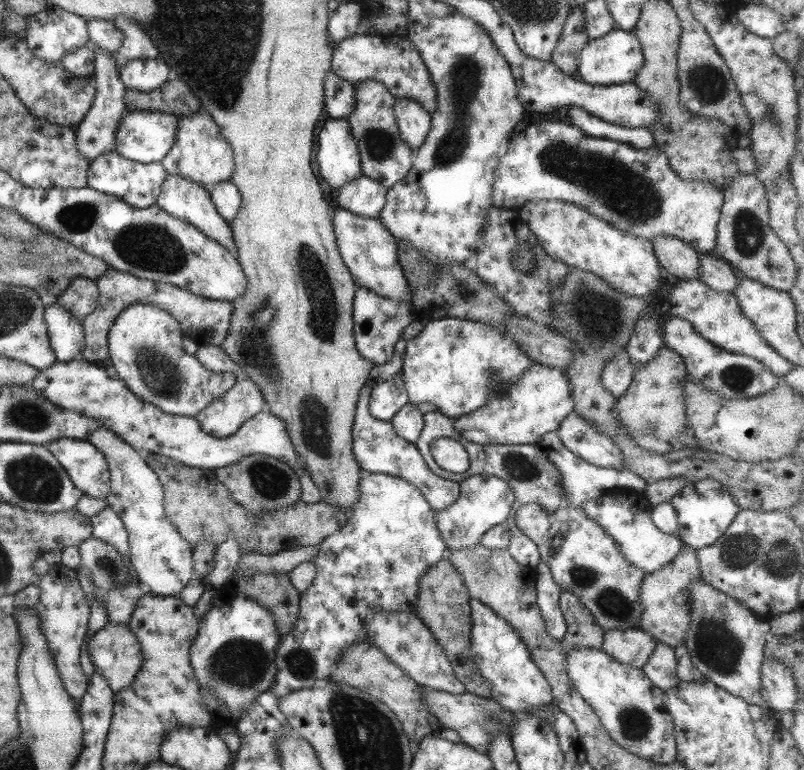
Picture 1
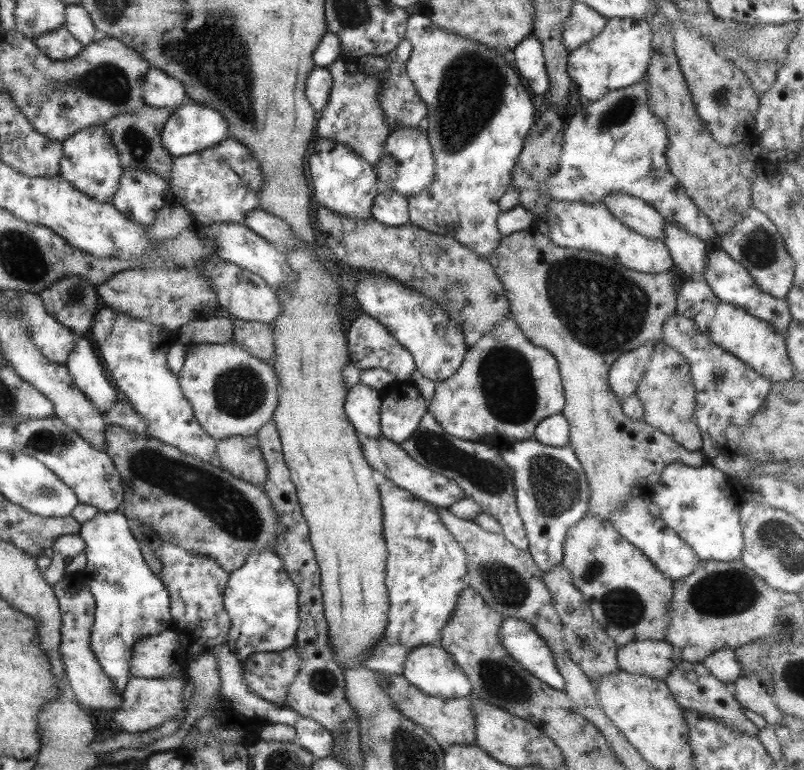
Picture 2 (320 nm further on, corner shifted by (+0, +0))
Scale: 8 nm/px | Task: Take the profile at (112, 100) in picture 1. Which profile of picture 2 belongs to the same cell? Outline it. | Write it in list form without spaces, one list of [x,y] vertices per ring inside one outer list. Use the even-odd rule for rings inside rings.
[[[89,126],[67,137],[62,146],[62,156],[58,163],[58,176],[66,180],[75,190],[86,194],[97,202],[112,204],[112,198],[119,186],[122,167],[115,147],[111,145],[105,126]]]

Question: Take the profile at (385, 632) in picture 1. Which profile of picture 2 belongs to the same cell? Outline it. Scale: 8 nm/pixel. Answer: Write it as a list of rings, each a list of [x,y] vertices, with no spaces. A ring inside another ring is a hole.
[[[437,644],[409,651],[402,675],[427,696],[461,698],[471,694],[471,683],[463,671]]]

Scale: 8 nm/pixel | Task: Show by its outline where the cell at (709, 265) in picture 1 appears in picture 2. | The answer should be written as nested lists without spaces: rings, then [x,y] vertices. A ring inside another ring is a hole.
[[[665,220],[664,226],[662,242],[667,247],[675,268],[693,280],[698,279],[707,260],[705,242],[681,230],[676,222]]]

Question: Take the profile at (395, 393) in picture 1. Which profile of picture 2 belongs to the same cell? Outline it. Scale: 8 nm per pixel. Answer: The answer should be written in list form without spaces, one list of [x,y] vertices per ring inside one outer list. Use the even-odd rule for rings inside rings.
[[[356,383],[347,388],[343,412],[356,434],[369,438],[380,438],[379,407],[381,393],[364,384]]]

